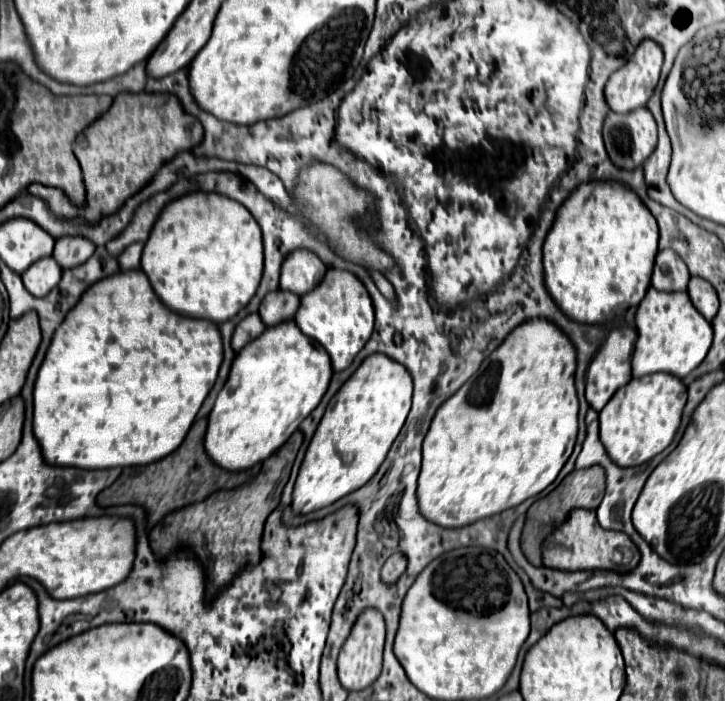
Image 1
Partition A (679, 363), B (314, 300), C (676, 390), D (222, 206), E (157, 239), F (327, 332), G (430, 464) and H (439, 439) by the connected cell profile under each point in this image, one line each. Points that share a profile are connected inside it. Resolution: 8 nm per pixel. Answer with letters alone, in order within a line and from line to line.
A
B F
C
D E
G H

